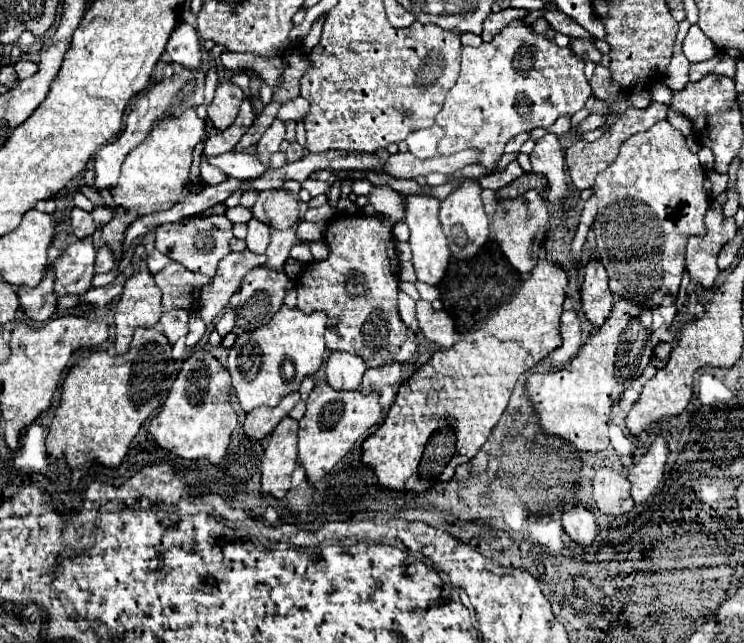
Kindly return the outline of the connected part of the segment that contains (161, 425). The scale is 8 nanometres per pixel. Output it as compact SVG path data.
M195 350L193 356L183 362L161 412L153 418L155 424L149 426L155 444L183 460L207 460L219 466L237 426L237 414L229 402L229 392L229 372L205 350Z

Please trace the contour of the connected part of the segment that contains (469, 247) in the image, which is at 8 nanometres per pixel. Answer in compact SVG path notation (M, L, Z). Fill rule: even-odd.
M459 180L461 188L457 188L455 192L451 192L443 202L441 202L441 210L439 210L439 220L443 226L443 232L447 236L449 248L453 252L455 258L459 260L469 260L475 258L477 253L490 240L489 216L483 210L483 202L481 202L481 186L475 180Z

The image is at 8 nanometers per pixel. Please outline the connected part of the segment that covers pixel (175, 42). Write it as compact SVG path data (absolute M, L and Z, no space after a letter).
M181 22L169 42L167 42L167 54L173 64L179 64L187 70L201 70L203 60L201 60L201 44L197 38L197 32L193 26Z

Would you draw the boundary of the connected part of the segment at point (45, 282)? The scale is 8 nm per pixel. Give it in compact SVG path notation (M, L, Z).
M45 270L45 278L35 288L19 286L17 296L21 306L19 310L23 310L27 320L39 322L39 324L51 320L57 308L57 296L53 294L53 272Z

